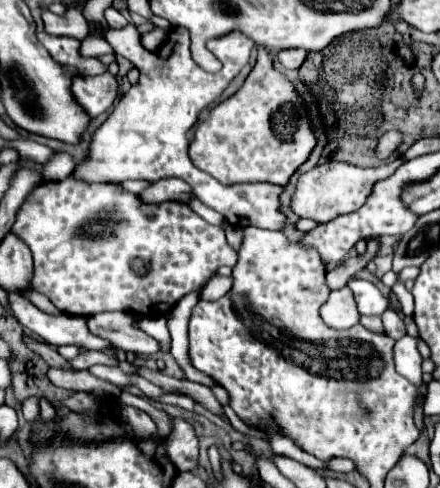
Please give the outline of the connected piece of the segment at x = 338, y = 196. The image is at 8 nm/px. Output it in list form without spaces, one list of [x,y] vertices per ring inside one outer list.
[[[401,158],[391,164],[377,166],[377,168],[361,168],[361,166],[353,166],[347,162],[335,162],[335,160],[319,164],[313,170],[299,176],[295,192],[291,196],[291,212],[297,214],[299,218],[311,218],[315,222],[329,222],[339,214],[353,212],[363,206],[373,184],[389,178],[399,166],[401,166]]]

